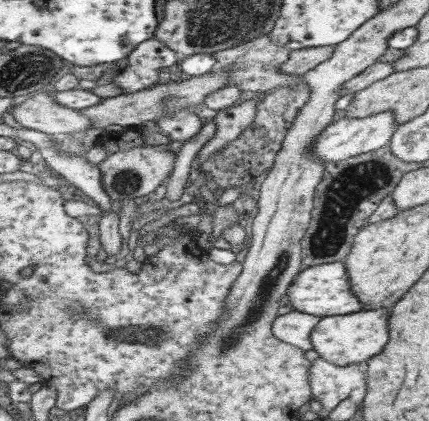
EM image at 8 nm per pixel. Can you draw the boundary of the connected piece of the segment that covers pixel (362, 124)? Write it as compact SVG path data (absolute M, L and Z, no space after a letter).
M381 112L363 118L344 117L335 120L335 122L321 131L321 135L315 139L315 143L311 147L311 154L327 163L375 151L389 143L397 126L393 112Z

